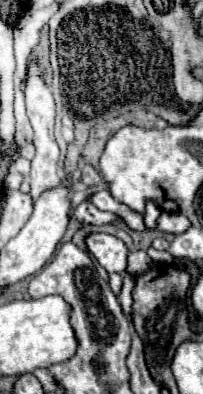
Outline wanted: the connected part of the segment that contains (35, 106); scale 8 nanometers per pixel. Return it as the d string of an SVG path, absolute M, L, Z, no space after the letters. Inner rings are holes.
M30 64L28 68L28 82L26 82L26 110L28 110L28 118L34 130L34 148L36 154L32 158L32 170L30 170L30 196L32 200L40 198L40 194L44 190L52 190L52 186L60 184L60 168L56 166L58 162L58 144L54 140L54 98L50 88L44 84L44 80L40 78L40 68L36 64Z

